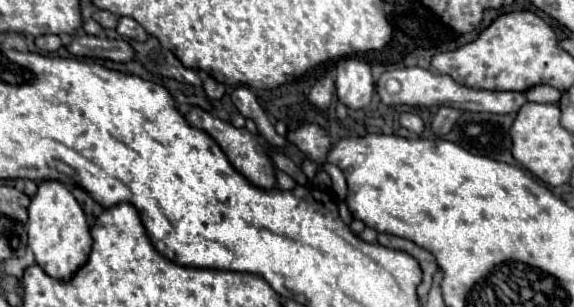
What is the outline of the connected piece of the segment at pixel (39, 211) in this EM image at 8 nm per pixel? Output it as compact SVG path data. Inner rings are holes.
M41 182L39 192L31 198L29 206L29 248L35 254L35 262L55 280L71 280L73 274L87 262L91 252L91 234L87 218L73 198L73 194L61 182Z

